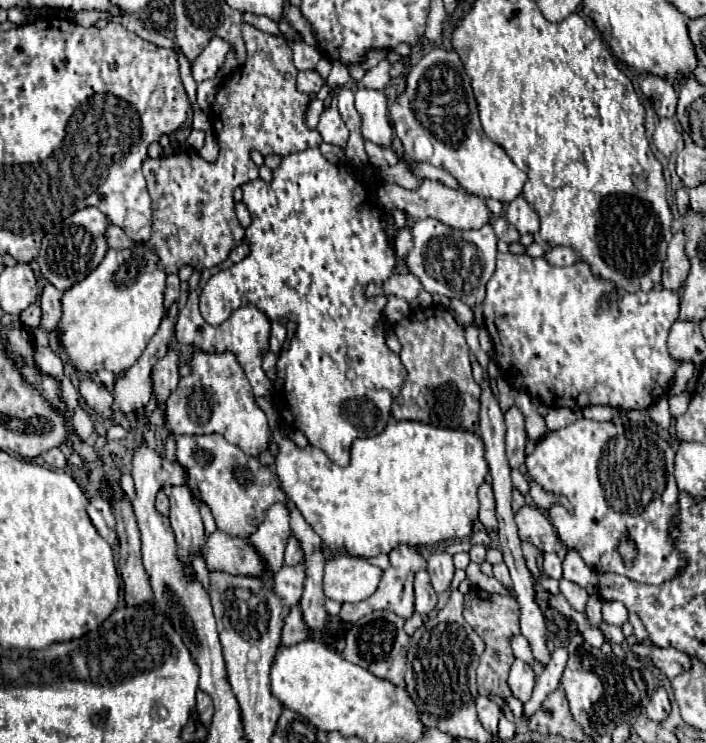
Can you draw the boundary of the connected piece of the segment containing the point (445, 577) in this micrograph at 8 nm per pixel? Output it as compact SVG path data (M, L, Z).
M432 553L428 557L428 573L432 577L432 585L436 593L442 593L450 587L454 577L454 563L450 553Z

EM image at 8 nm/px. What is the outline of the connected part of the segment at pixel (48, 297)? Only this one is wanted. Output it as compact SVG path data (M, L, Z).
M46 283L44 291L42 291L42 323L40 323L40 329L44 331L50 331L54 335L60 335L60 311L62 311L62 293L52 287L50 283Z

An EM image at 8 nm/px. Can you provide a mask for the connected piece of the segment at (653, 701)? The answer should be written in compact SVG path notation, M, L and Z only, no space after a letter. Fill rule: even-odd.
M658 687L652 697L650 697L650 703L646 705L646 715L652 719L652 721L664 721L668 715L670 715L670 701L668 701L668 693L664 687Z

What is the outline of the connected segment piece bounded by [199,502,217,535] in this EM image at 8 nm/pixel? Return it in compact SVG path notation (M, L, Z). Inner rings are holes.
M201 502L199 504L199 510L202 517L206 535L209 535L210 533L214 533L217 527L209 507L204 502Z

